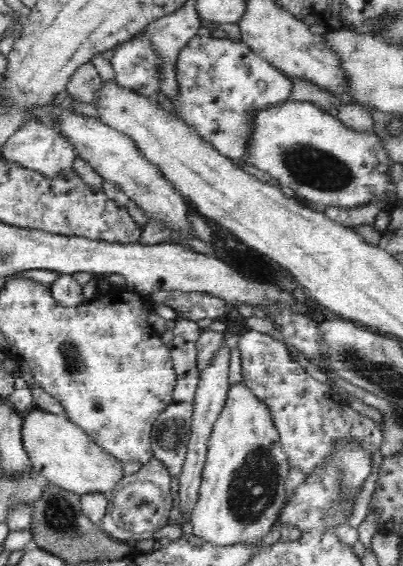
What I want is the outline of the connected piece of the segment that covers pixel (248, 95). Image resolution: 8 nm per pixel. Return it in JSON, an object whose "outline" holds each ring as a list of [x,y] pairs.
{"outline":[[[193,36],[184,48],[180,50],[177,60],[178,93],[172,98],[172,107],[178,119],[200,134],[204,140],[211,142],[218,153],[236,161],[238,164],[252,166],[251,152],[248,140],[255,134],[253,127],[257,122],[259,112],[271,107],[284,105],[291,100],[294,83],[288,75],[276,68],[270,61],[254,52],[250,45],[241,42],[232,42],[229,37],[214,38],[210,36]]]}

